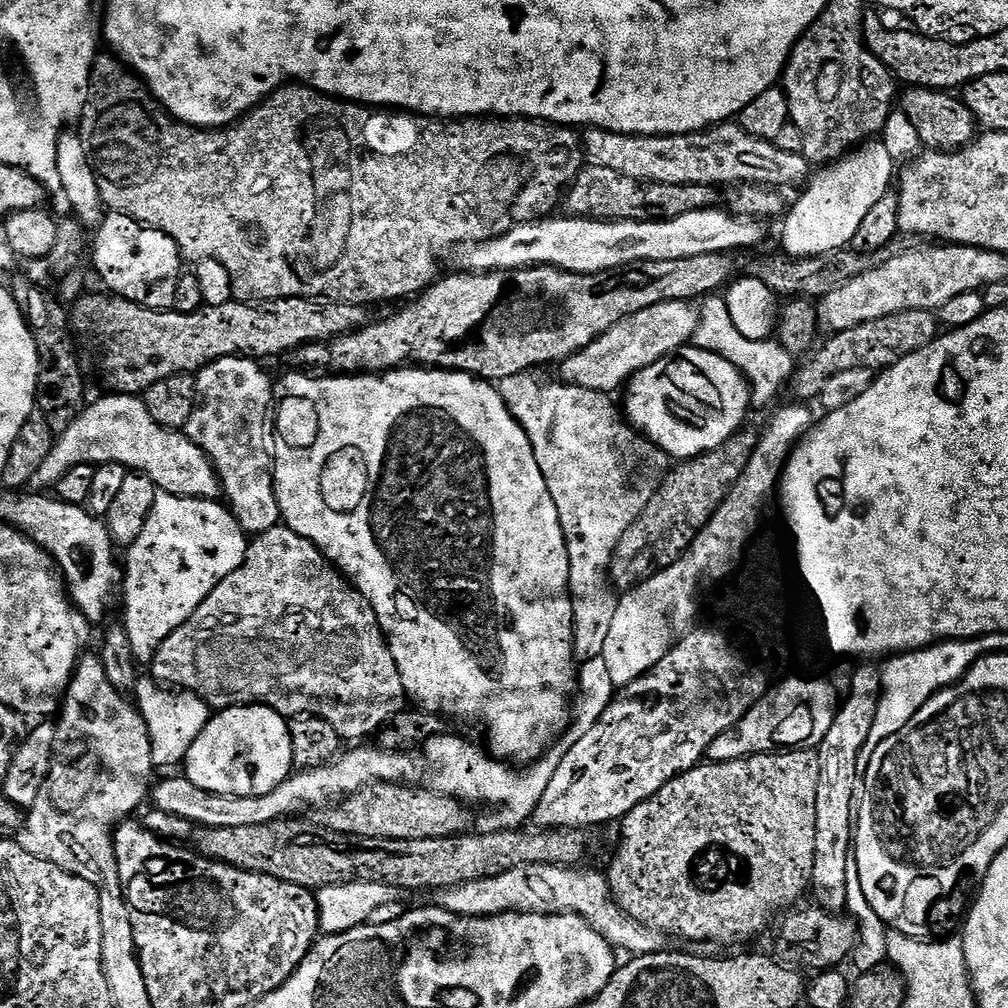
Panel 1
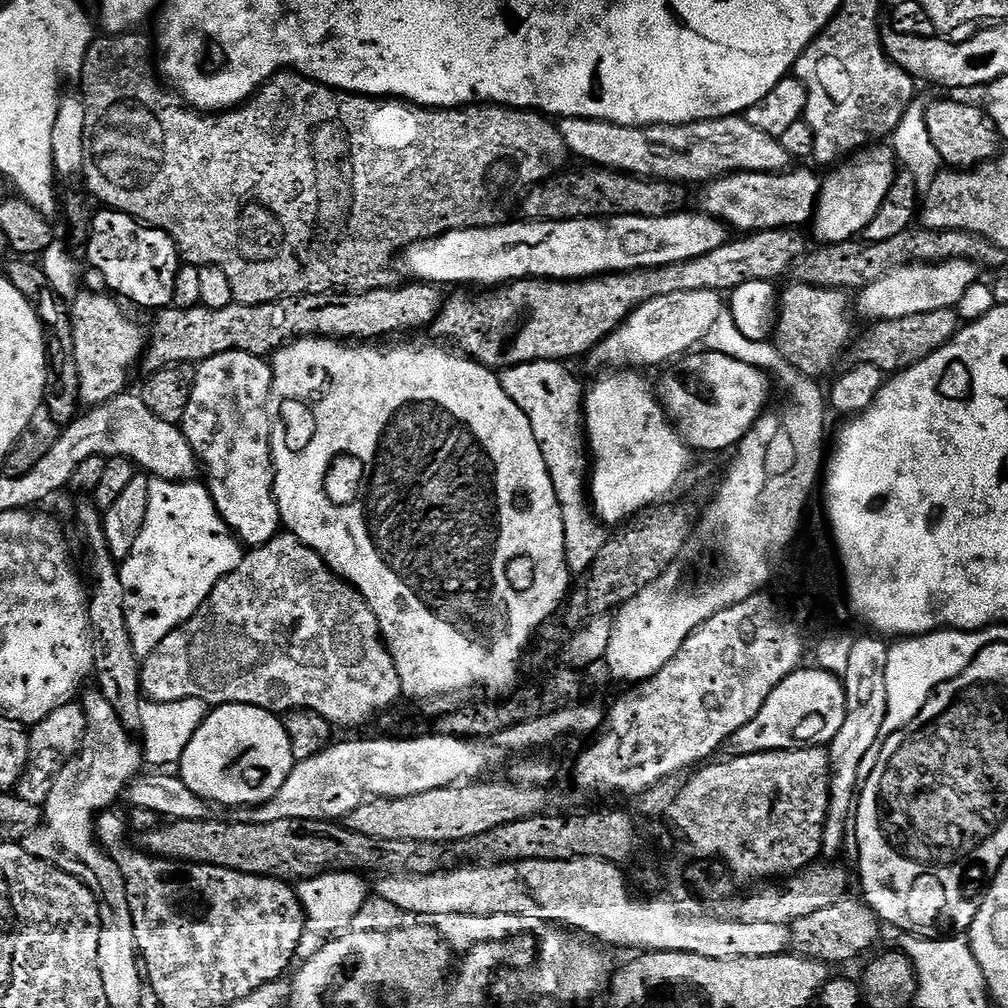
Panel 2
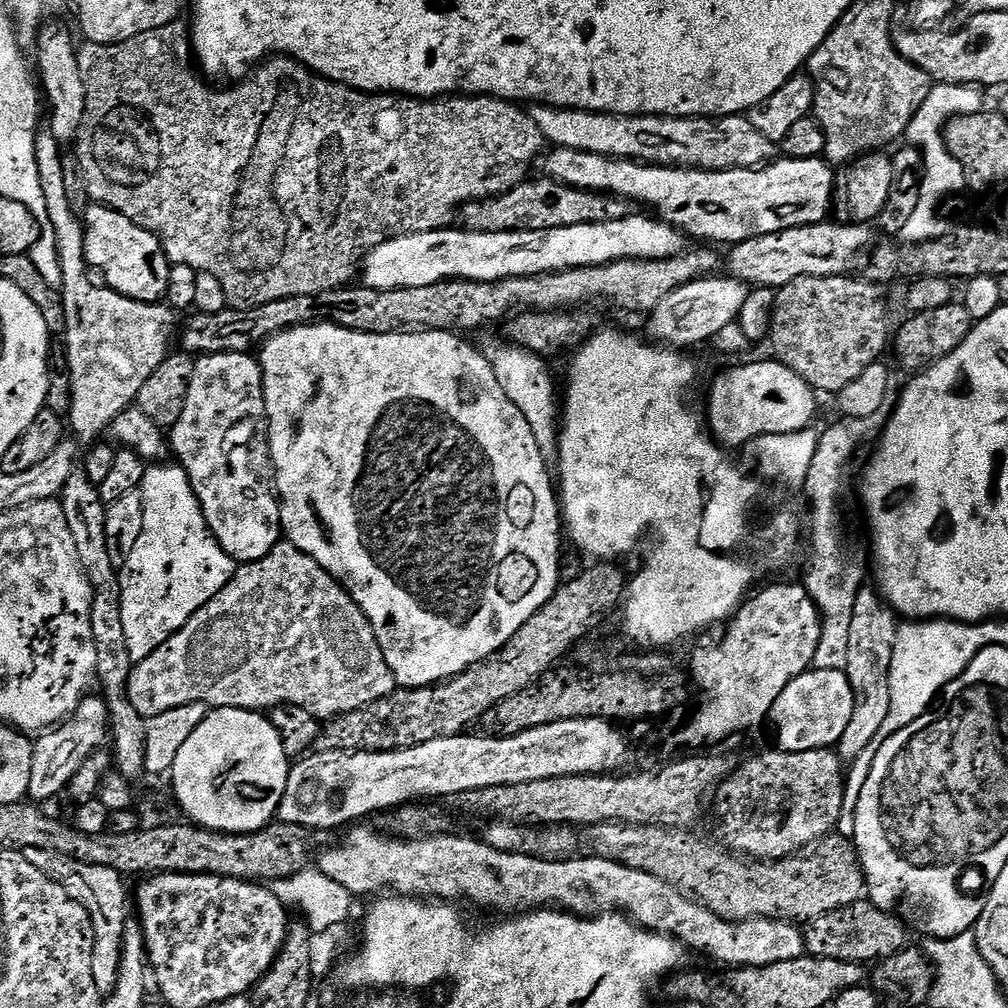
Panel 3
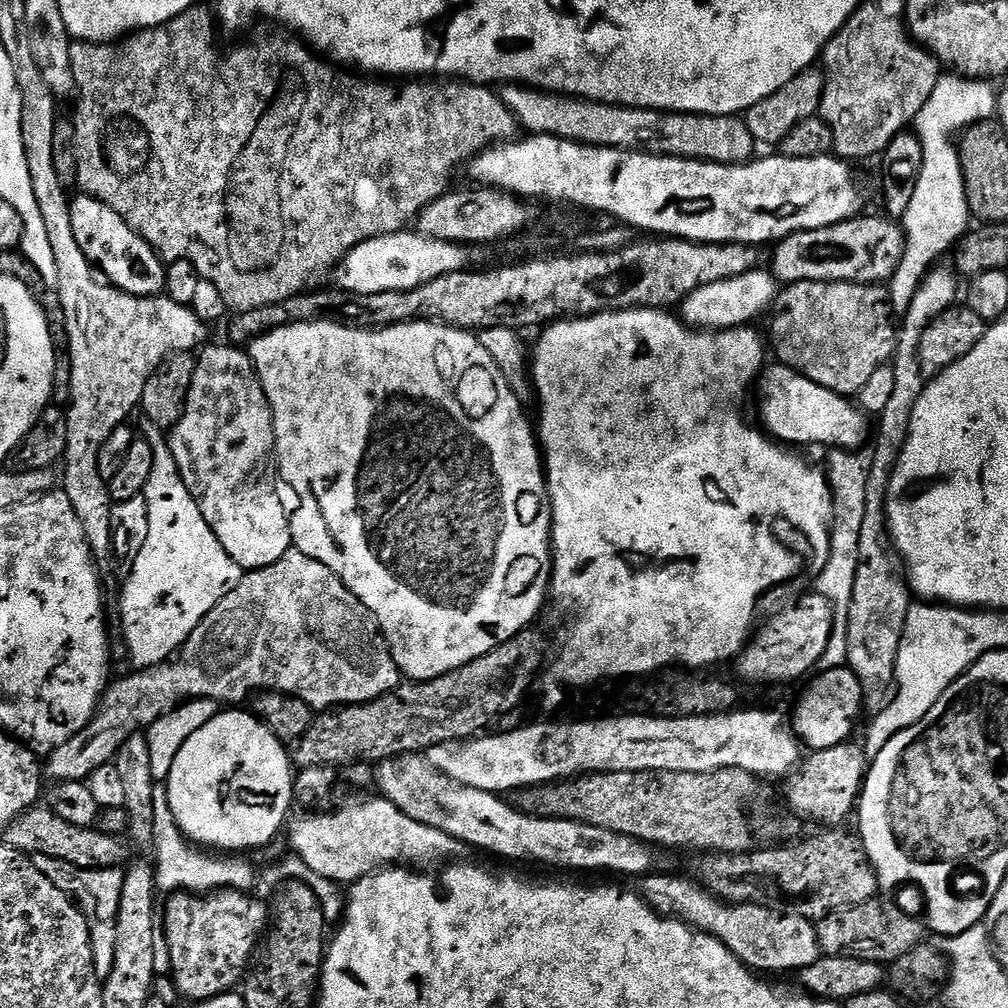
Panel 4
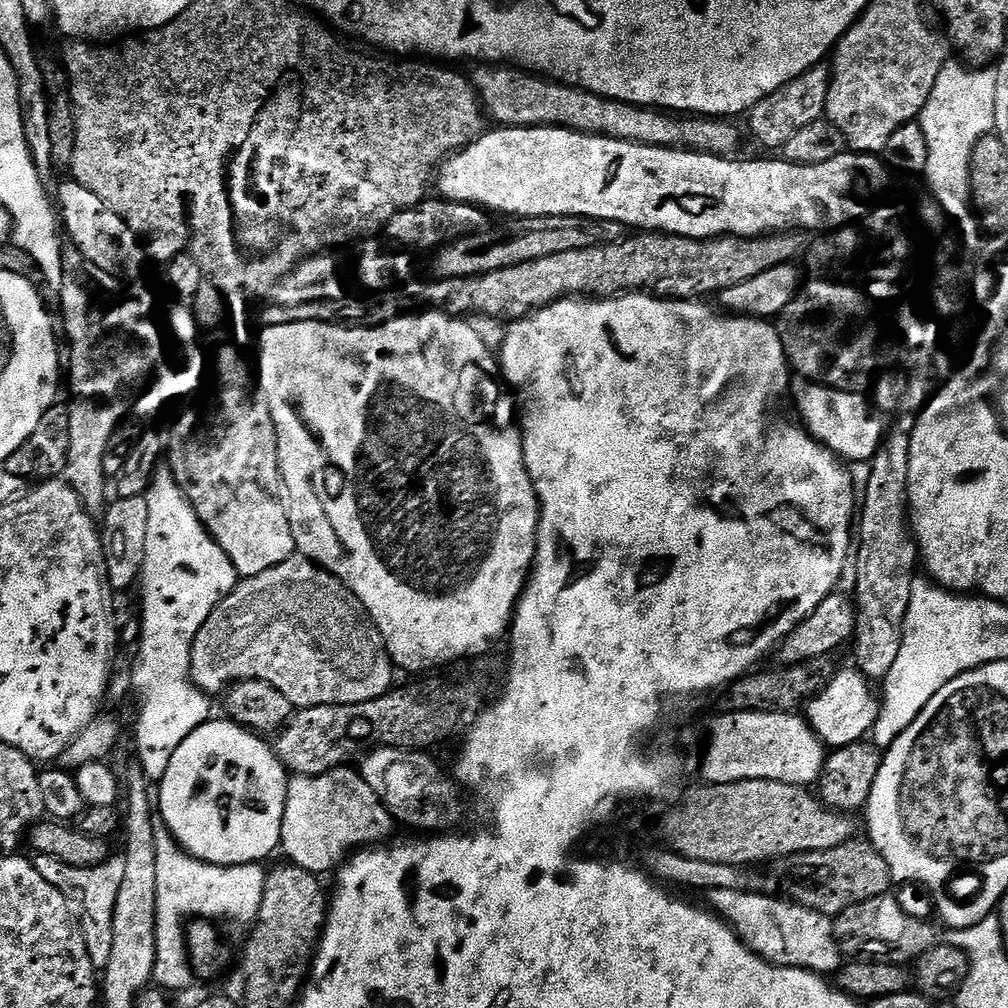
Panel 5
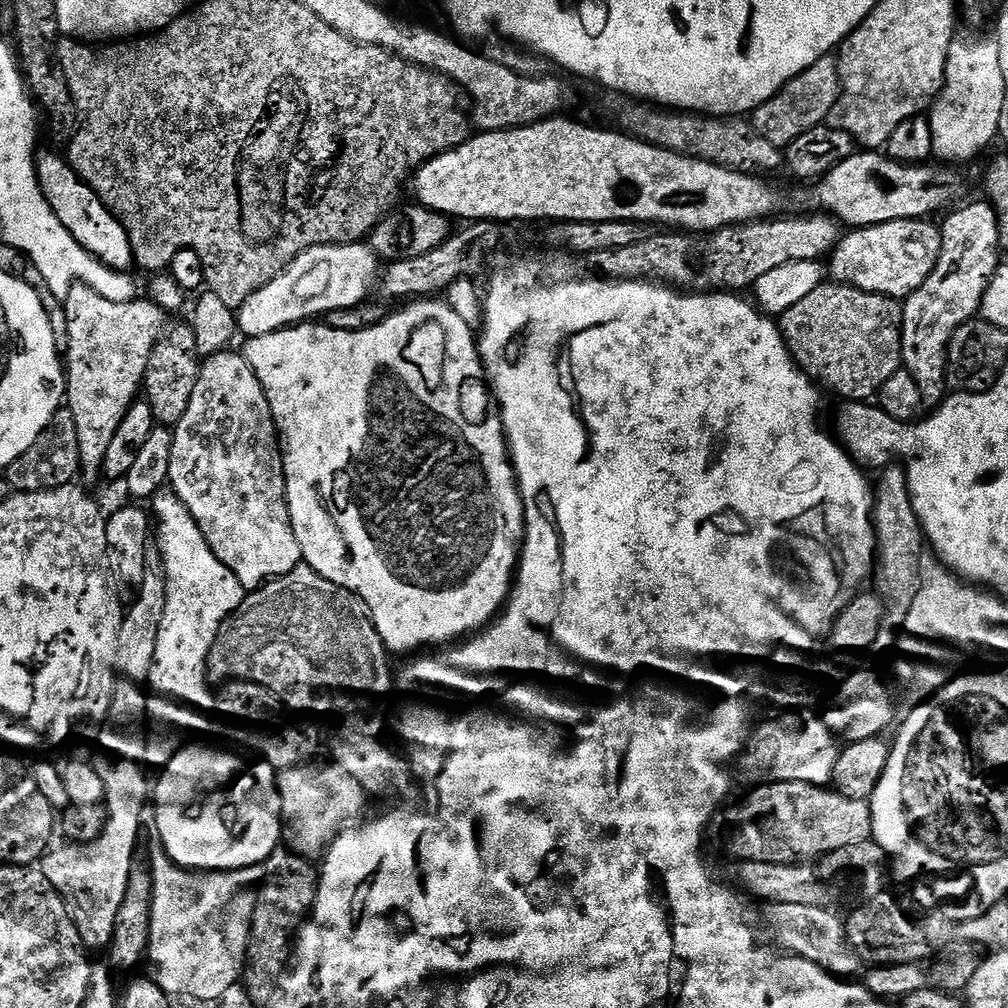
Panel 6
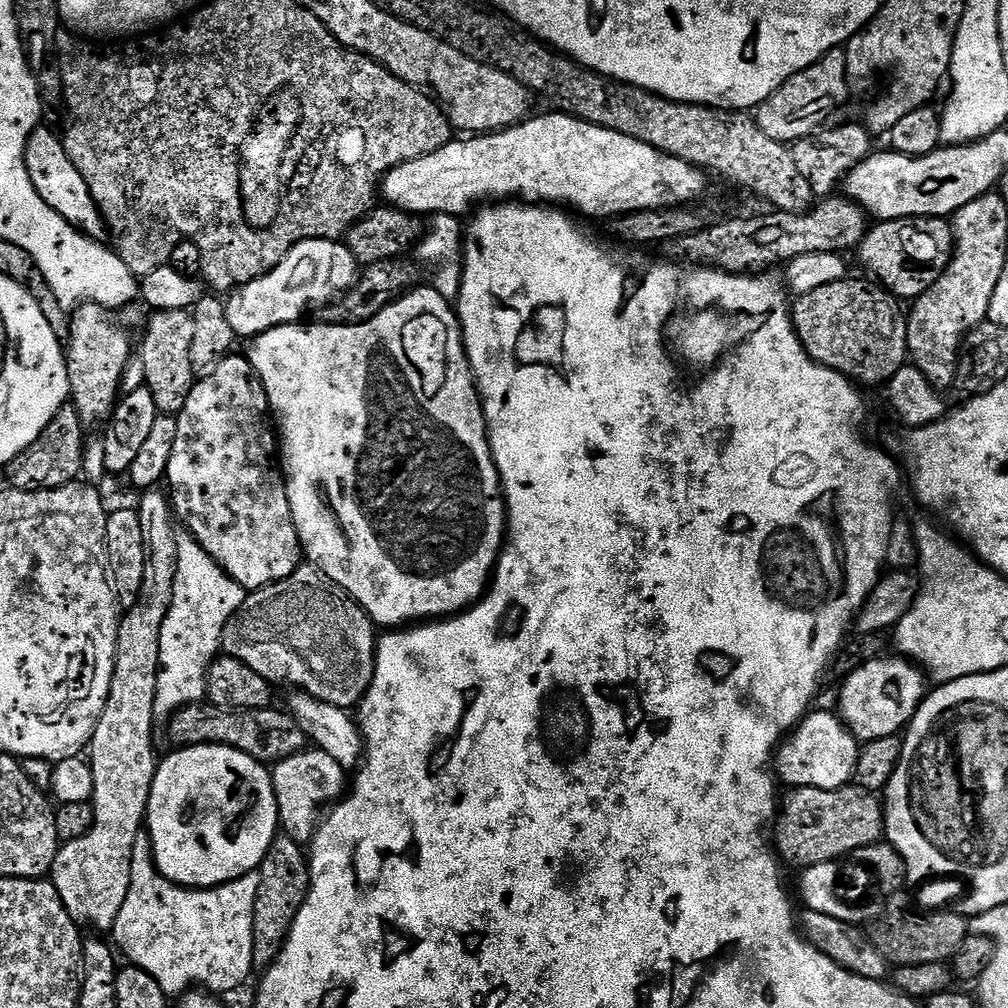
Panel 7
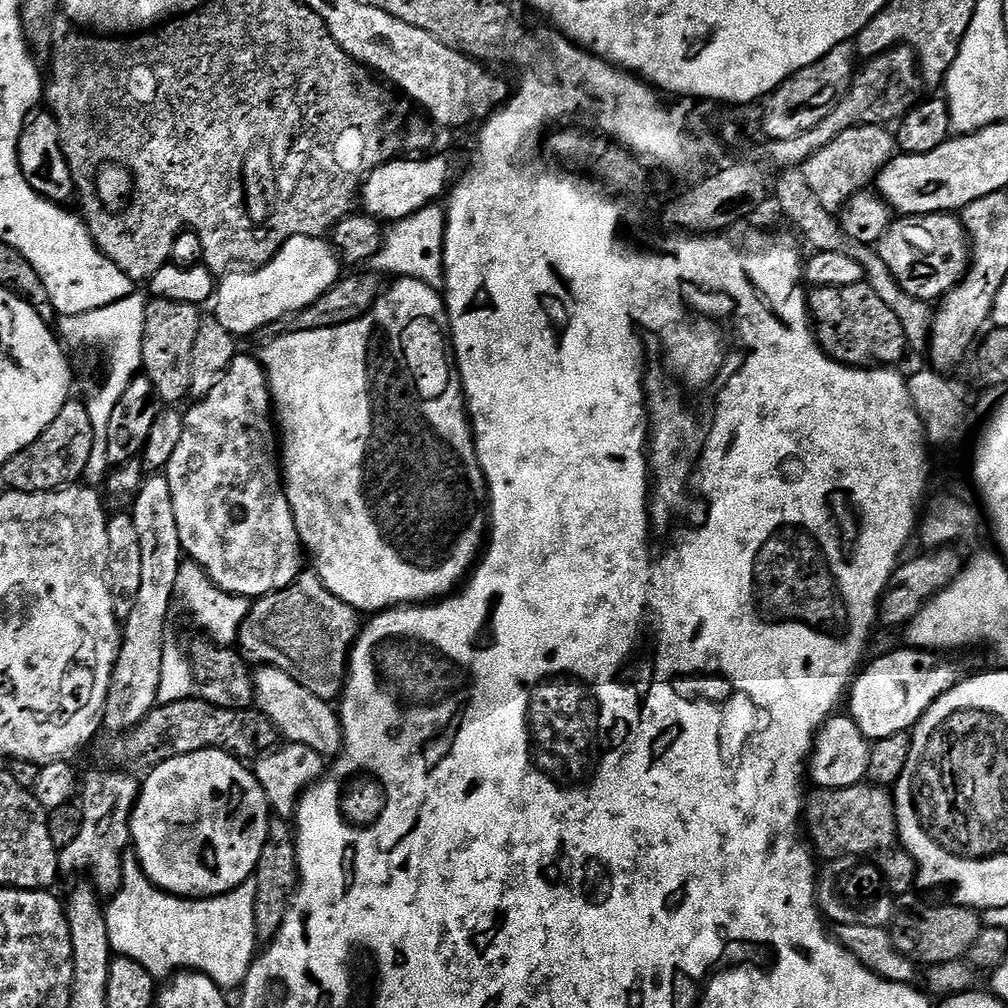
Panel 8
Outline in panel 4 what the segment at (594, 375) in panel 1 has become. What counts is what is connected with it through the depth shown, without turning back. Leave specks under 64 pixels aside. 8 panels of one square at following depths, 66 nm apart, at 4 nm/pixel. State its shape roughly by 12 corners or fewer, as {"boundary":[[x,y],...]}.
{"boundary":[[771,271],[694,290],[679,305],[697,330],[751,325],[778,295]]}

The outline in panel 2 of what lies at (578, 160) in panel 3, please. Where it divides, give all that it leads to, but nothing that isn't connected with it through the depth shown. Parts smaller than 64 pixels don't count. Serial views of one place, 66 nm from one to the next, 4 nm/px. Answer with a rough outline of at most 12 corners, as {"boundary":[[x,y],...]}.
{"boundary":[[789,170],[711,181],[699,211],[737,233],[813,219],[821,177]]}

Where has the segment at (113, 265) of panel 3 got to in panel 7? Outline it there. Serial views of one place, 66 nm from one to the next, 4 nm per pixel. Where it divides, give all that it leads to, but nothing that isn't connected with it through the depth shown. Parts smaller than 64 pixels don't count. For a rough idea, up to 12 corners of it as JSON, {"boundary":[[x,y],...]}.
{"boundary":[[35,128],[24,161],[42,202],[93,240],[104,215],[63,139]]}

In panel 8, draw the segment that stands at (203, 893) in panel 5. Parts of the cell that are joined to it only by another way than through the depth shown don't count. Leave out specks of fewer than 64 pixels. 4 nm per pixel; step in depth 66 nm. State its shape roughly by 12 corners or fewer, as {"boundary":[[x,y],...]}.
{"boundary":[[135,849],[105,907],[112,951],[156,980],[239,989],[257,882],[170,896]]}

